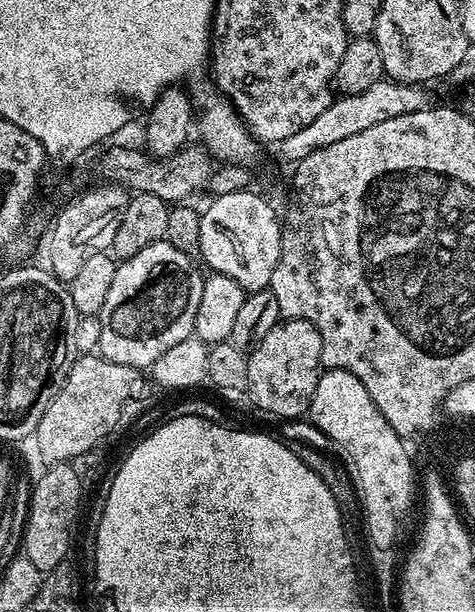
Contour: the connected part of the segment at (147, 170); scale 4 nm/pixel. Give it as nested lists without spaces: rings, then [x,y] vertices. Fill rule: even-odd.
[[[187,146],[175,156],[165,158],[155,158],[134,148],[114,148],[103,158],[102,172],[107,181],[126,190],[156,194],[156,198],[167,202],[186,202],[189,196],[196,195],[201,188],[209,185],[216,172],[216,164],[210,153],[201,146]]]

